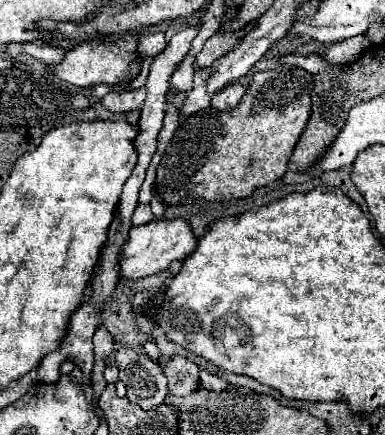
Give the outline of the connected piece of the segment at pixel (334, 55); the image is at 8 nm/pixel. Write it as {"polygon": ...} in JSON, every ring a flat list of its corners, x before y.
{"polygon":[[360,34,342,42,332,44,330,48,326,48,326,52,322,54,322,58,330,64,350,64,352,60,356,60,366,48,368,48,368,40]]}

